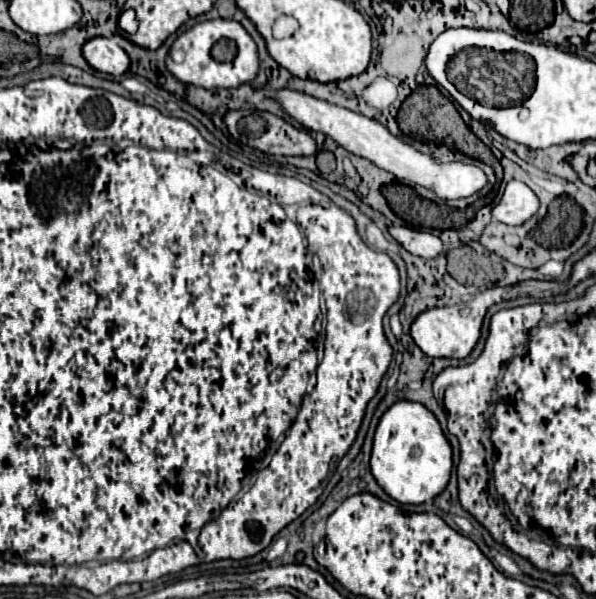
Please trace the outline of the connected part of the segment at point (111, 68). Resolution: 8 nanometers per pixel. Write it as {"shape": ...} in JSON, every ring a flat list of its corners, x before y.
{"shape":[[94,37,84,45,84,59,102,73,108,75,124,75,130,67,130,57,128,53,112,39,106,37]]}

